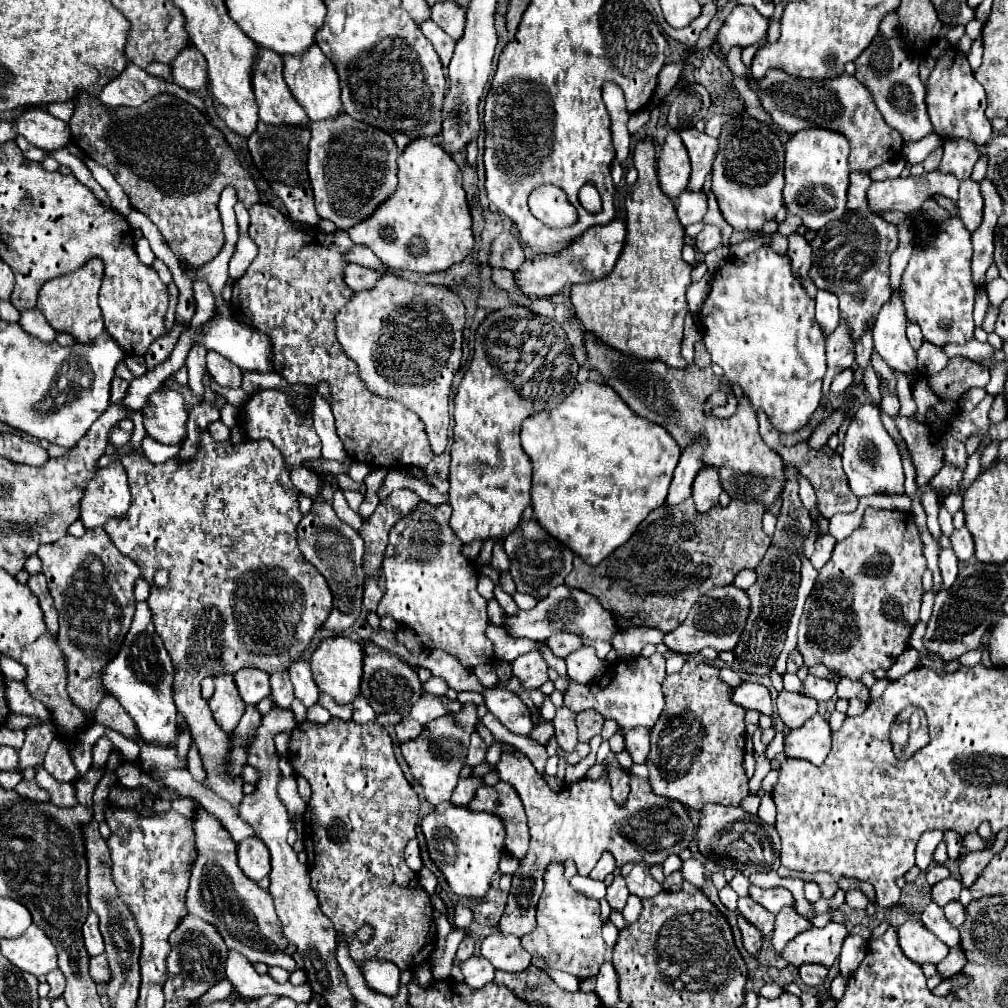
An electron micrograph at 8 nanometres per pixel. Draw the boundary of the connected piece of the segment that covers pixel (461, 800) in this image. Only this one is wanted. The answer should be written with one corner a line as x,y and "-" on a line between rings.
467,776
467,778
461,778
455,792
453,792
453,798
451,802
457,804
457,806
467,806
469,800
475,796
477,788
483,786
483,780
481,778
475,778
475,776

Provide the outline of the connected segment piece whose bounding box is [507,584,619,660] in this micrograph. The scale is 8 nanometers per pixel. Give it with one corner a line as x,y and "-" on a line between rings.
565,584
553,588
547,594
547,598
539,600
539,604
533,610
527,610
527,612
521,610
517,616
511,616
507,620
507,628
509,628
511,636
531,638
535,642
547,640
551,634
561,632
561,630
575,632
583,638
585,646
595,648
595,652
601,660
605,660
605,656
613,650
611,640
619,632
619,626
615,624
615,616
611,616
611,612
607,612
607,608
603,608
599,604
599,600
595,600
595,596
581,592
577,588
567,588

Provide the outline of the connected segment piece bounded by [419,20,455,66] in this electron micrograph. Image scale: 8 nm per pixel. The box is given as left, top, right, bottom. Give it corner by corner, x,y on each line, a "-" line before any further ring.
425,20
419,28
421,28
421,32
427,36
427,40
433,44
433,48
437,50
443,66
447,66
449,60
451,60
451,56
453,56
453,46
455,46
455,42
453,42
437,24
433,24
433,20

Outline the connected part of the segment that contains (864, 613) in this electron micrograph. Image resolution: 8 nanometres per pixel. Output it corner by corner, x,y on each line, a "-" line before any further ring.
867,508
861,526
845,540
835,544
831,560
819,570
817,584
807,598
805,612
799,622
799,654
809,666
823,664
841,676
859,680
865,672
891,668
897,656
909,648
909,636
919,622
919,606
923,596
921,576
927,570
921,534
911,512
873,510

